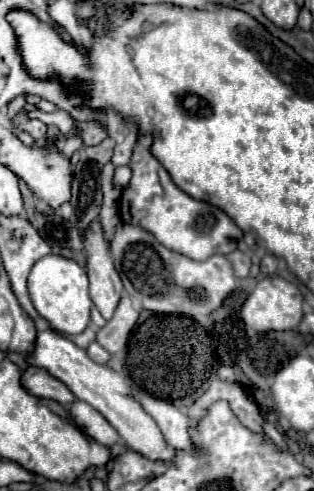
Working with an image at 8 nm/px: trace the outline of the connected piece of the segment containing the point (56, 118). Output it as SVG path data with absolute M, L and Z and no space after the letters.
M40 110L28 112L29 118L38 118L45 124L57 126L63 134L70 132L70 122L75 122L66 111L55 110L53 113L46 113Z

